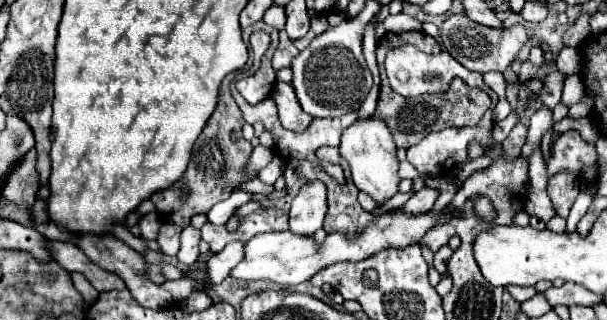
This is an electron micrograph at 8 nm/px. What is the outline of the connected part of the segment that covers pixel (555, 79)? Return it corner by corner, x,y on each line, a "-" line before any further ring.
554,69
546,79
544,79
544,91
540,95
530,95
530,99
540,99
546,107
554,109
560,103
562,95
562,85
564,85
564,73

